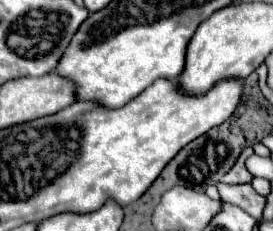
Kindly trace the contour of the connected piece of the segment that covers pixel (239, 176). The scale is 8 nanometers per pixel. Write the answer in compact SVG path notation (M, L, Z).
M246 147L246 149L240 153L236 165L222 177L222 183L230 183L230 185L234 185L234 183L250 183L250 181L252 181L252 175L246 171L244 163L246 163L246 159L248 159L252 153L254 153L252 147Z

